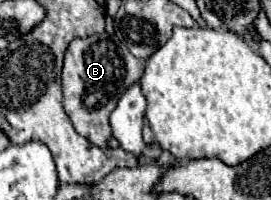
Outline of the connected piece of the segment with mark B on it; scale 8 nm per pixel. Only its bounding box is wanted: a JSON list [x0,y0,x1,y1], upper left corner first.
[61,33,145,147]

